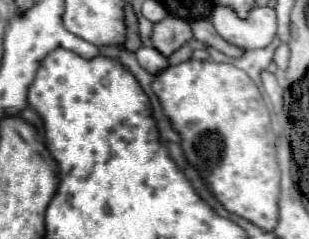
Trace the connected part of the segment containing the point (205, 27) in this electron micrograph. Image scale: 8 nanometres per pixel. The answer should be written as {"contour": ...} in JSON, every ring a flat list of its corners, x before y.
{"contour":[[199,19,199,21,193,21,191,23,191,29,193,29,193,35,197,41,209,45,209,47,215,47,219,51,223,51,225,55,231,55,231,57,241,57,245,51,241,47,235,47,231,43,227,43,213,27,213,23,209,19]]}

